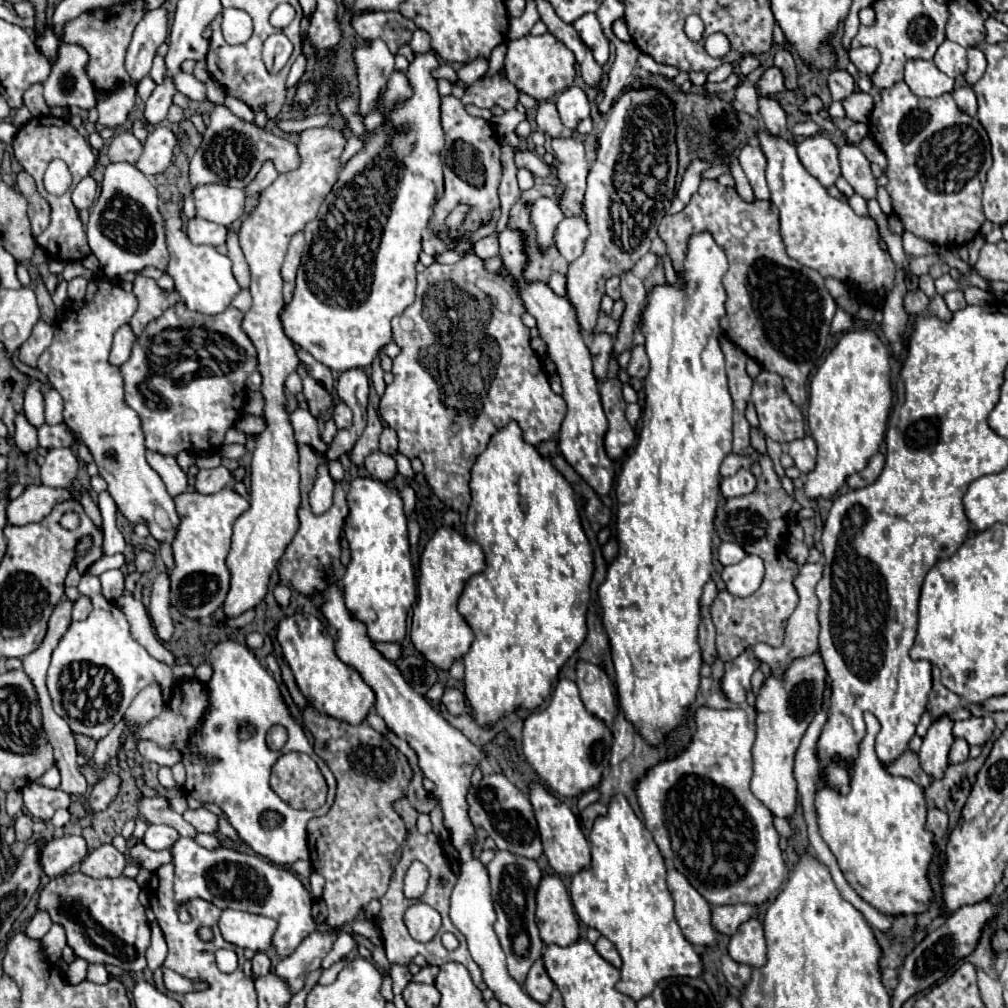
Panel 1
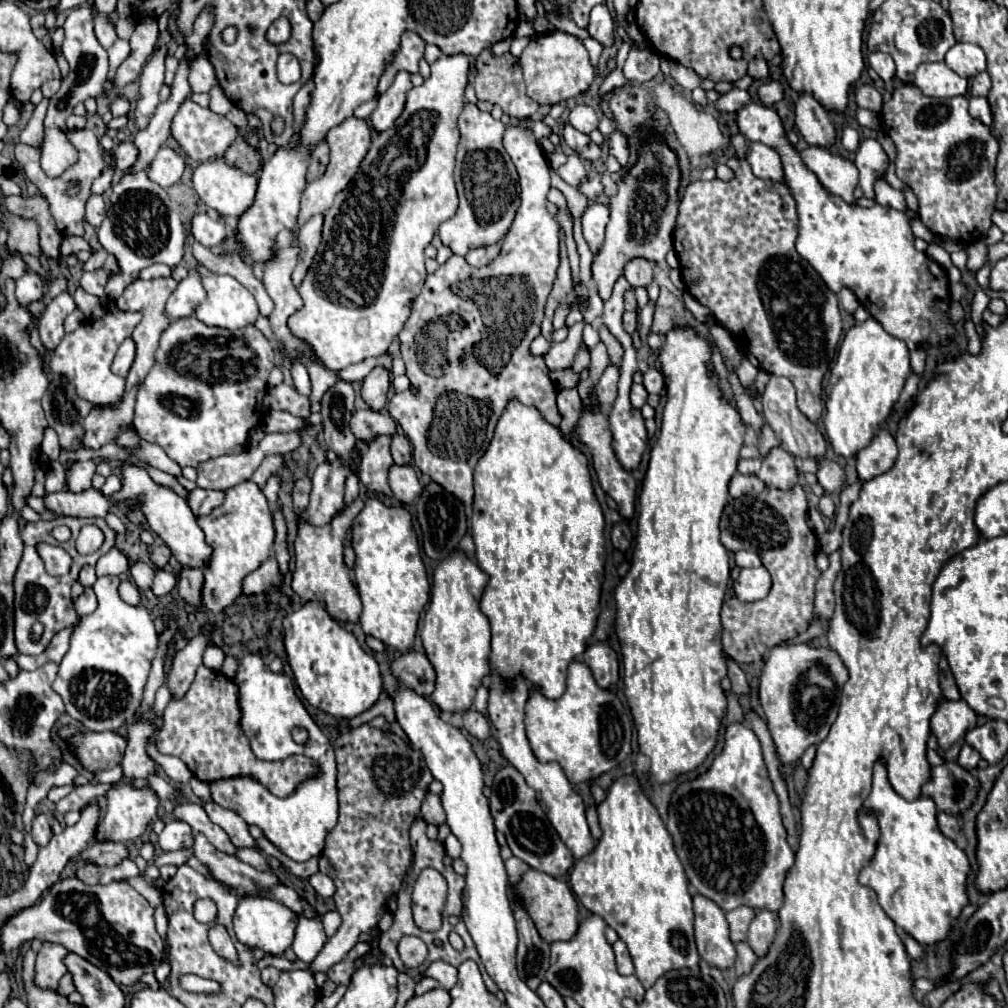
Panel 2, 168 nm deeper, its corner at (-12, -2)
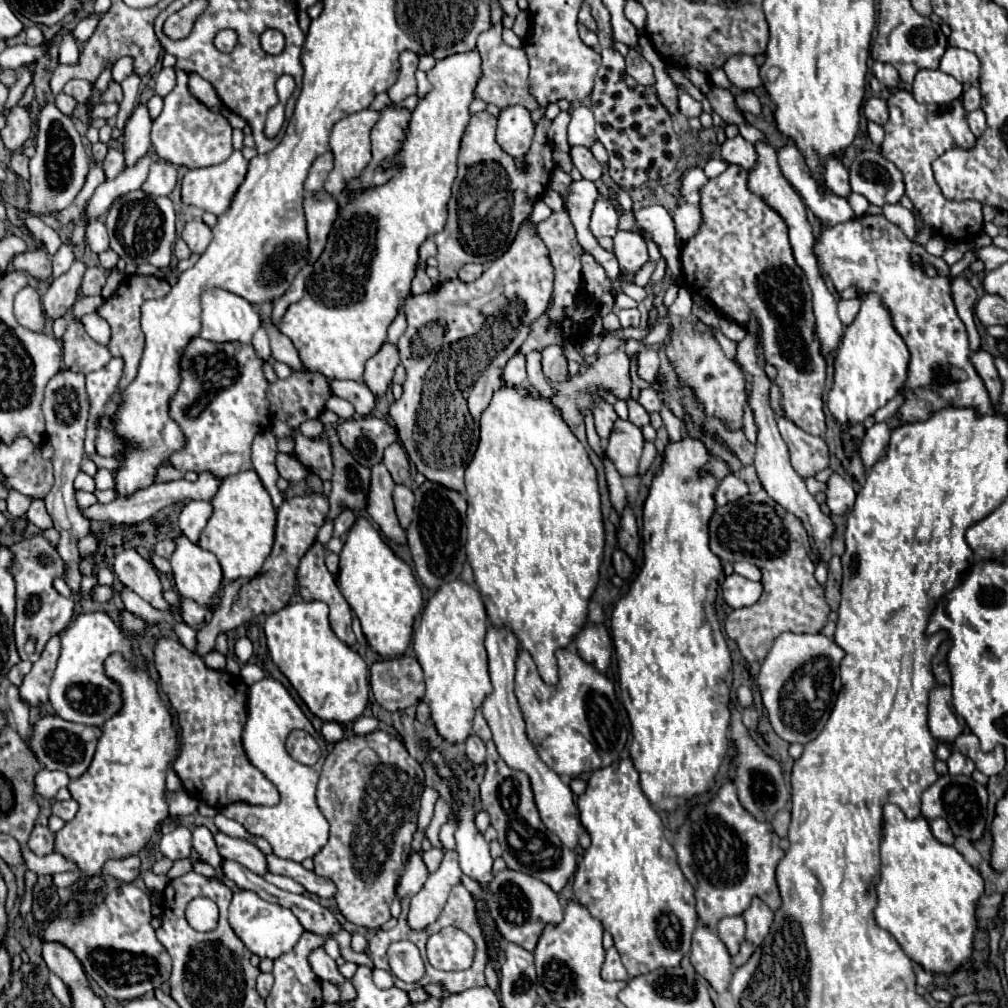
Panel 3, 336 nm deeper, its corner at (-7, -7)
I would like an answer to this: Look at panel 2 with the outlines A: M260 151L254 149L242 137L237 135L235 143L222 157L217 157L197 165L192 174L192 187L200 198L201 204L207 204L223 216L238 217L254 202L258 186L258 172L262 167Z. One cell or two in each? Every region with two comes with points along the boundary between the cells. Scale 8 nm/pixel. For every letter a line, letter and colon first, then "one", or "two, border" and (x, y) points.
A: two, border (221, 157), (245, 172), (254, 172), (256, 174)

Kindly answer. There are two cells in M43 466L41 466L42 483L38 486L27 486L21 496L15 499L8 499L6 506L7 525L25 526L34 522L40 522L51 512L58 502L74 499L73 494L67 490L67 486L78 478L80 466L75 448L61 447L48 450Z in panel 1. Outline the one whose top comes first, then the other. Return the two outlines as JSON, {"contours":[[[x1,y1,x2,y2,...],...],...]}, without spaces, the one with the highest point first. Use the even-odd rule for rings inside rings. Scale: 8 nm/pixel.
{"contours":[[[51,448,48,451,40,469,42,484,52,488,66,489,78,478,80,462,75,448]],[[39,484,27,486,21,496,8,499,6,506,7,525,25,526,40,522,58,502,74,499,65,488,52,488]]]}

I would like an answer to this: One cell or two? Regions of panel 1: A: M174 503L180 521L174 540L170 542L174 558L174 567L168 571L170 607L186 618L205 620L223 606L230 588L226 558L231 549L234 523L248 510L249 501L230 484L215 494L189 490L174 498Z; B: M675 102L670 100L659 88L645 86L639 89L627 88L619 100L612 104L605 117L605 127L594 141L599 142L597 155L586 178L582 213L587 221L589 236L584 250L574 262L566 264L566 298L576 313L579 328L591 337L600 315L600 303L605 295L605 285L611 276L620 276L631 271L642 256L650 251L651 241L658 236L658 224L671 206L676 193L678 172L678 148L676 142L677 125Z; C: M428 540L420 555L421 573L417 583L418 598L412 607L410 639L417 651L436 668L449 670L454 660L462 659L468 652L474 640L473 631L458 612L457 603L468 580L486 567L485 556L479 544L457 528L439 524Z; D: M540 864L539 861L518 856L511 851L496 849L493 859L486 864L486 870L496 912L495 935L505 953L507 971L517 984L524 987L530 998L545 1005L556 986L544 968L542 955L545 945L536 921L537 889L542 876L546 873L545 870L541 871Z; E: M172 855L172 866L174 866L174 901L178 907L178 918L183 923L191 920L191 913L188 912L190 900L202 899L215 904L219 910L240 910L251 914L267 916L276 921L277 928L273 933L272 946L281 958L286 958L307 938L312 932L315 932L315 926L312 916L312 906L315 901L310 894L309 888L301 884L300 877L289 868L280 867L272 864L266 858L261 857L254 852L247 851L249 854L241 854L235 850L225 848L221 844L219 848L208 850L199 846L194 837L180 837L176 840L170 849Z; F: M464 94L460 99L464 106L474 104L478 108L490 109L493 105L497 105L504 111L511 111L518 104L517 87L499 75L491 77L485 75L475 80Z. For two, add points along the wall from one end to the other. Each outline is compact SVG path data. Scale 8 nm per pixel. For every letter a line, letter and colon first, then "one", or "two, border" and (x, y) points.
A: one
B: one
C: one
D: two, border (541, 957), (530, 966), (526, 973), (524, 985)
E: one
F: one

